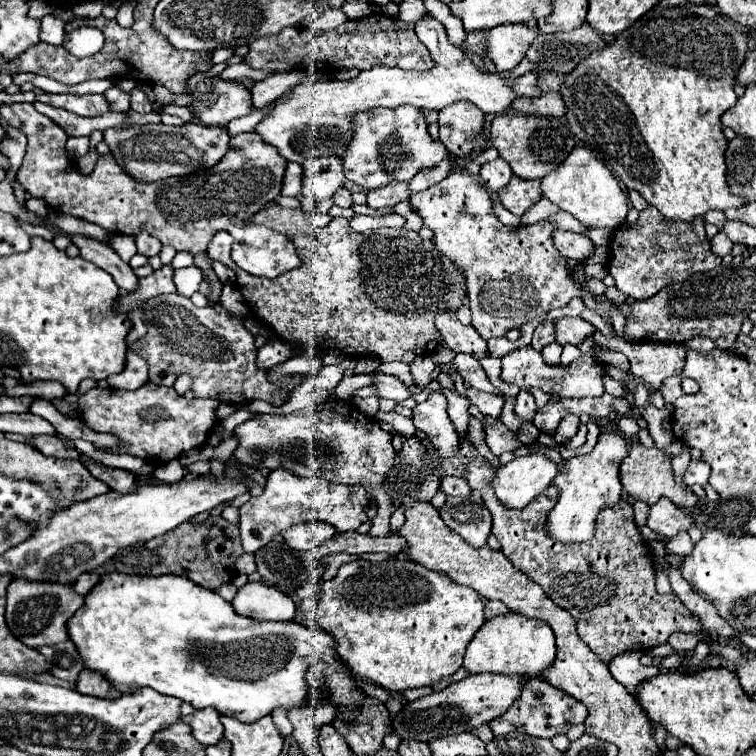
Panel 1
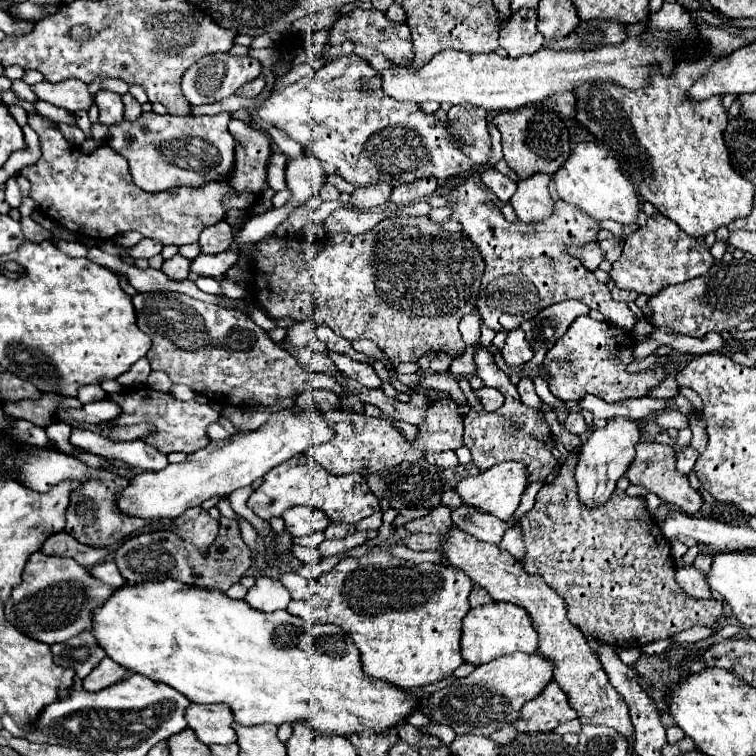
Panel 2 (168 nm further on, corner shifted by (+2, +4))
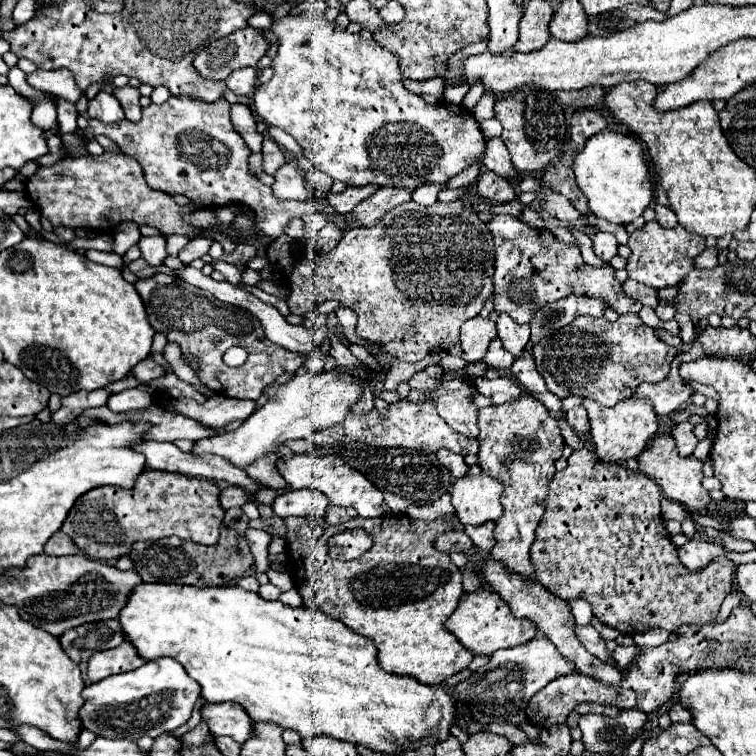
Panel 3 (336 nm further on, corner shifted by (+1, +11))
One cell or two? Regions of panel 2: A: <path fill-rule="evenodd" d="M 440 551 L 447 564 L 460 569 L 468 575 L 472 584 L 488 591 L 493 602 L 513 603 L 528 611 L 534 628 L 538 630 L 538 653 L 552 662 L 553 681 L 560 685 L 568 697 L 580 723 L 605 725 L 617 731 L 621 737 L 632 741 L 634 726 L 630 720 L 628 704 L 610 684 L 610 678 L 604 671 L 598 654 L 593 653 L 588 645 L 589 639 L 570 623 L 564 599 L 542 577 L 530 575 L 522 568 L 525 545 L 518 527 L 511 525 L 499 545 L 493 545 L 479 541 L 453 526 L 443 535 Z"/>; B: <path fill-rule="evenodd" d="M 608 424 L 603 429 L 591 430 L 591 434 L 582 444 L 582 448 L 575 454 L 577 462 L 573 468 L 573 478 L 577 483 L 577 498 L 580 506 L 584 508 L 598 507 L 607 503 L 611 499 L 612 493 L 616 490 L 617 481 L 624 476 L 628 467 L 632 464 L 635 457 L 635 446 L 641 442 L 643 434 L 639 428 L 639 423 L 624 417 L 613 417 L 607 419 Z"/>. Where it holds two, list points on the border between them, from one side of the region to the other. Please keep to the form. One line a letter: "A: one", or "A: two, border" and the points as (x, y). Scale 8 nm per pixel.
A: two, border (498, 546), (507, 550), (521, 561)
B: one

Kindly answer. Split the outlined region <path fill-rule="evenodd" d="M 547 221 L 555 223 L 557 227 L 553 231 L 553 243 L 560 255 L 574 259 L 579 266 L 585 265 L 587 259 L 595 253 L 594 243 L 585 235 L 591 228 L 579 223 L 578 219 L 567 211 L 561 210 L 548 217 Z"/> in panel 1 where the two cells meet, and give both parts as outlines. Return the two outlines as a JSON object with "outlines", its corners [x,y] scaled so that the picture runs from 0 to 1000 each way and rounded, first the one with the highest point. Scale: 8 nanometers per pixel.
{"outlines":[[[[739,278],[738,282],[725,287],[724,292],[734,295],[738,304],[758,306],[759,308],[774,310],[775,306],[782,303],[771,295],[766,295],[765,290],[750,279]]],[[[731,306],[731,321],[741,337],[751,343],[759,343],[766,352],[774,351],[776,343],[787,335],[787,324],[774,310],[758,306]]]]}

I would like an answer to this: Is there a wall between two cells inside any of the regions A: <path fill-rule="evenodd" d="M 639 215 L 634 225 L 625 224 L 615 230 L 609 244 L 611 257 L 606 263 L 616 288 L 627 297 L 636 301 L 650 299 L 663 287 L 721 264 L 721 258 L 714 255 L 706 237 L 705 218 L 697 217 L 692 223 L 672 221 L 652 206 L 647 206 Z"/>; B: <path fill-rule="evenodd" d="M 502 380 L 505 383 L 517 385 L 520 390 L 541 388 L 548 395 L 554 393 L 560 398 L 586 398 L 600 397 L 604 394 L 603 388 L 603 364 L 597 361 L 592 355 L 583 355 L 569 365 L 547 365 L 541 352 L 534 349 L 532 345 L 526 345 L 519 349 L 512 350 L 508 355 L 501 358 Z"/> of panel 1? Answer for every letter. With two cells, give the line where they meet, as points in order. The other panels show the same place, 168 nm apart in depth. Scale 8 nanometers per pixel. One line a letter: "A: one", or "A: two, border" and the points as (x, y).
A: one
B: one

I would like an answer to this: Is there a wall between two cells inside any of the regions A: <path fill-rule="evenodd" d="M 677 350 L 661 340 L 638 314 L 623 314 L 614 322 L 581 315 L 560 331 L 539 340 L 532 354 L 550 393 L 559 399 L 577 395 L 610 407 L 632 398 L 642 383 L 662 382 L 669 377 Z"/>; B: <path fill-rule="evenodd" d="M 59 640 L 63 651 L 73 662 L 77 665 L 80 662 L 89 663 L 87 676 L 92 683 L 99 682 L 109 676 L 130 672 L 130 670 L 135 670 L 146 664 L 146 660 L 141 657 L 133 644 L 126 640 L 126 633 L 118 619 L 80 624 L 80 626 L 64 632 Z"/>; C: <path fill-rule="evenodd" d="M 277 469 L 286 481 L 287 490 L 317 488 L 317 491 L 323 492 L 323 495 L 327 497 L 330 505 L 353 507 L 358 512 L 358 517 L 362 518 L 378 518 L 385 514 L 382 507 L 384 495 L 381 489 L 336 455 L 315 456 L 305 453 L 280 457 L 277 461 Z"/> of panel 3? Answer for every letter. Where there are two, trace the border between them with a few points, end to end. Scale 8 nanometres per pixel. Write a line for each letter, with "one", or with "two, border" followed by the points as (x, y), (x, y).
A: one
B: two, border (125, 640), (109, 649), (96, 651), (88, 661)
C: one

